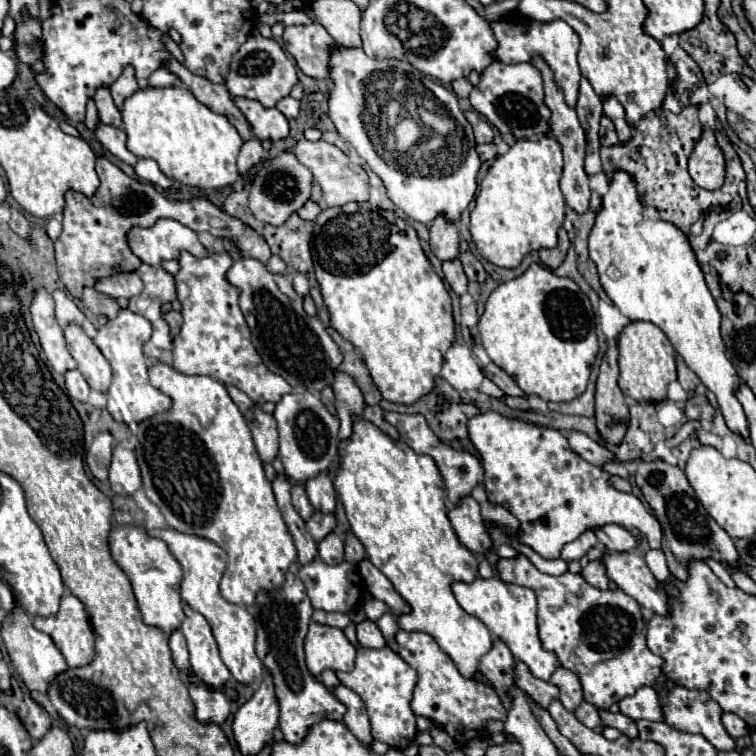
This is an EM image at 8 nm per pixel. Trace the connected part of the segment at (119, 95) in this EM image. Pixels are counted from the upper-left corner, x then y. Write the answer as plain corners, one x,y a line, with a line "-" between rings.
127,66
123,70
123,74
117,78
117,82
111,84
111,96
115,100
115,106
121,108
125,98
135,94
137,90
139,90
139,86
137,86
137,78
135,78
135,70
133,70
133,66

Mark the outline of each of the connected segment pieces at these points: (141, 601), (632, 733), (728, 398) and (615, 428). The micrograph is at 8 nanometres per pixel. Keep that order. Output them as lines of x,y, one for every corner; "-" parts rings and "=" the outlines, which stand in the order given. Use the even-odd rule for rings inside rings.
117,526
109,534
109,546
113,560
119,564
119,568
127,574
131,580
139,610
143,614
143,622
157,626
165,634
171,634
179,630
185,614
181,610
181,566
159,538
149,538
149,534
143,528
135,526
=
599,710
599,716
601,716
601,722
605,726
611,726
611,728
617,728
621,734
629,736
629,738
637,738
637,726
635,726
635,720
627,718
625,714
613,714
609,710
=
625,172
613,174
609,192
603,196
603,208
589,236
589,258
597,266
605,294
621,314
629,320
651,320
659,326
685,364
701,378
705,388
715,392
727,426
749,440
745,414
733,394
741,380
737,378
735,366
725,356
725,344
719,332
721,314
705,284
697,256
687,236
675,224
643,218
635,182
-
609,266
615,266
621,278
609,278
=
609,340
609,350
603,356
597,390
595,390
595,422
601,438
609,444
621,444
627,424
629,410
625,396
617,384
619,366
617,366
617,340

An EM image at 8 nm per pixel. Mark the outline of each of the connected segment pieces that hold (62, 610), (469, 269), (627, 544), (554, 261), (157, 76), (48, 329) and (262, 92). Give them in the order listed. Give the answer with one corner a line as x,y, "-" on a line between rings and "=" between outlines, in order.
73,596
61,598
59,612
49,618
35,618
33,626
51,636
65,656
69,668
79,668
95,658
95,636
85,606
=
463,252
463,254
459,254
459,260
461,260
463,270
465,270
465,274
467,274
467,278
469,278
471,282
485,282
487,274
485,274
481,262
479,262
471,252
=
605,524
605,526
597,528
595,536
599,538
601,544
607,546
607,550
613,550
613,552
627,552
627,550
635,548
635,544
637,544
635,538
617,524
=
559,228
559,244
557,244
557,248
555,250
539,250
539,258
547,268
555,270
563,262
567,250
569,250
567,232
565,232
565,228
=
159,68
149,76
147,86
151,86
151,88
169,88
169,86
183,86
183,82
175,74
171,74
169,70
=
45,288
35,290
29,312
31,312
33,328
41,340
41,348
43,348
49,364
53,366
53,370
59,374
73,370
77,366
77,362
73,360
73,356
69,354
69,350
65,346
63,328
55,320
53,298
51,298
51,294
47,294
=
253,30
241,50
233,56
229,64
229,74
225,78
231,96
249,98
261,102
265,108
273,108
281,98
289,96
291,88
297,84
297,72
293,62
287,58
283,48
273,38
263,38
259,30

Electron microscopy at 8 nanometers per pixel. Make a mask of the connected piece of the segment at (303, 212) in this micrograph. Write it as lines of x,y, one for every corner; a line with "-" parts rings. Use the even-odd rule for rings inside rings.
309,200
297,214
299,214
299,218
303,218
303,220
307,220
307,222
313,222
313,220
319,216
319,212
321,212
319,204
315,204
315,202

